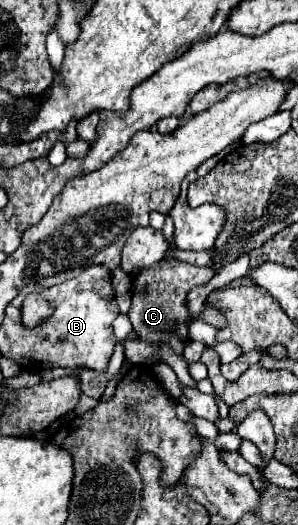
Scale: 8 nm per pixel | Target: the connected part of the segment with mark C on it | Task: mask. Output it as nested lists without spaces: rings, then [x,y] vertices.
[[[162,259],[160,263],[156,263],[156,267],[148,267],[142,269],[134,279],[132,279],[132,305],[128,311],[128,319],[134,327],[134,333],[138,339],[148,341],[148,343],[156,343],[156,345],[170,345],[172,351],[176,355],[182,355],[184,347],[190,343],[190,325],[200,319],[204,323],[214,325],[216,329],[224,329],[228,325],[228,321],[224,319],[224,311],[220,311],[218,307],[212,307],[212,303],[204,301],[204,307],[198,315],[194,315],[188,309],[188,291],[192,287],[200,287],[204,283],[208,283],[214,277],[212,267],[194,267],[188,263],[182,263],[178,259]]]

